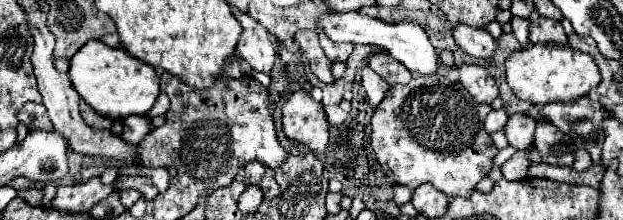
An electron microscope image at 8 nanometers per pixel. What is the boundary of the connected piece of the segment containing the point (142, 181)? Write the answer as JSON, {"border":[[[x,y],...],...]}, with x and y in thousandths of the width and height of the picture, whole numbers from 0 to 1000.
{"border":[[[202,800],[196,809],[193,827],[183,827],[186,864],[205,864],[205,855],[215,855],[222,864],[234,909],[247,909],[250,882],[254,882],[254,855],[244,836],[241,809],[234,800]]]}

